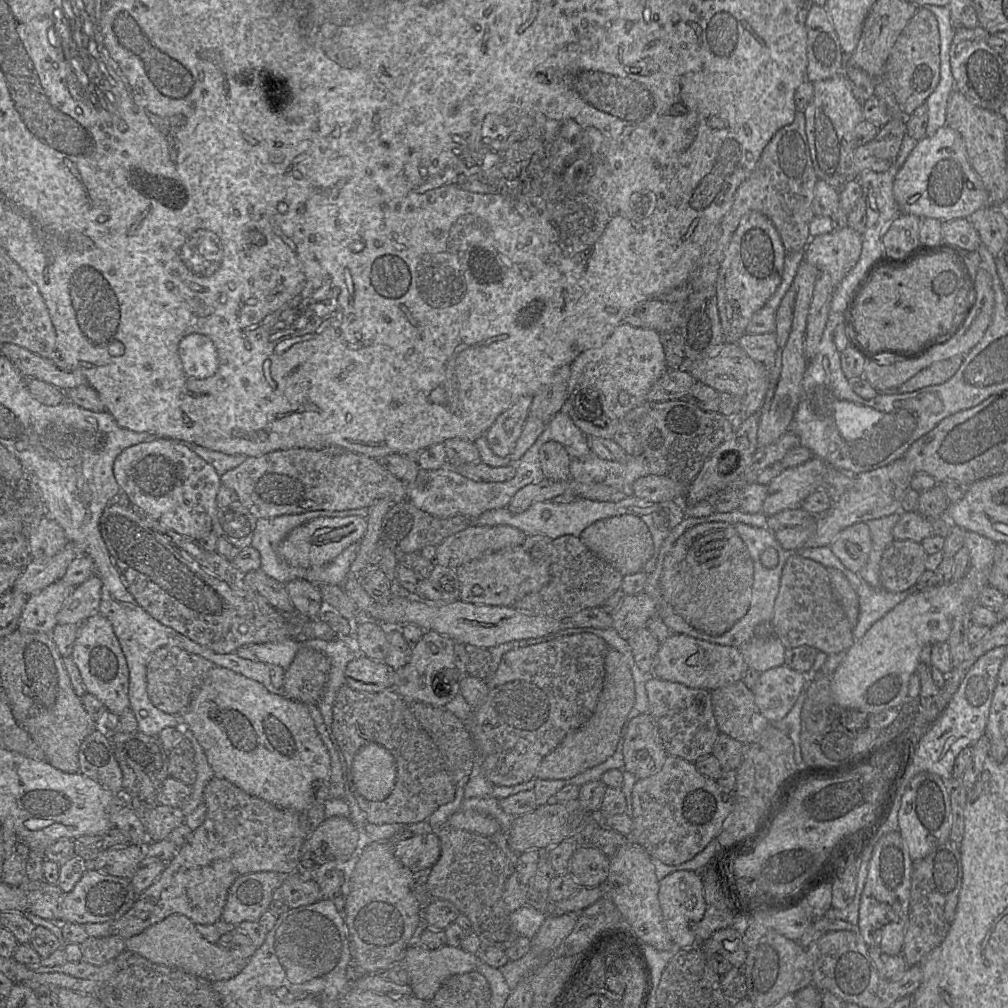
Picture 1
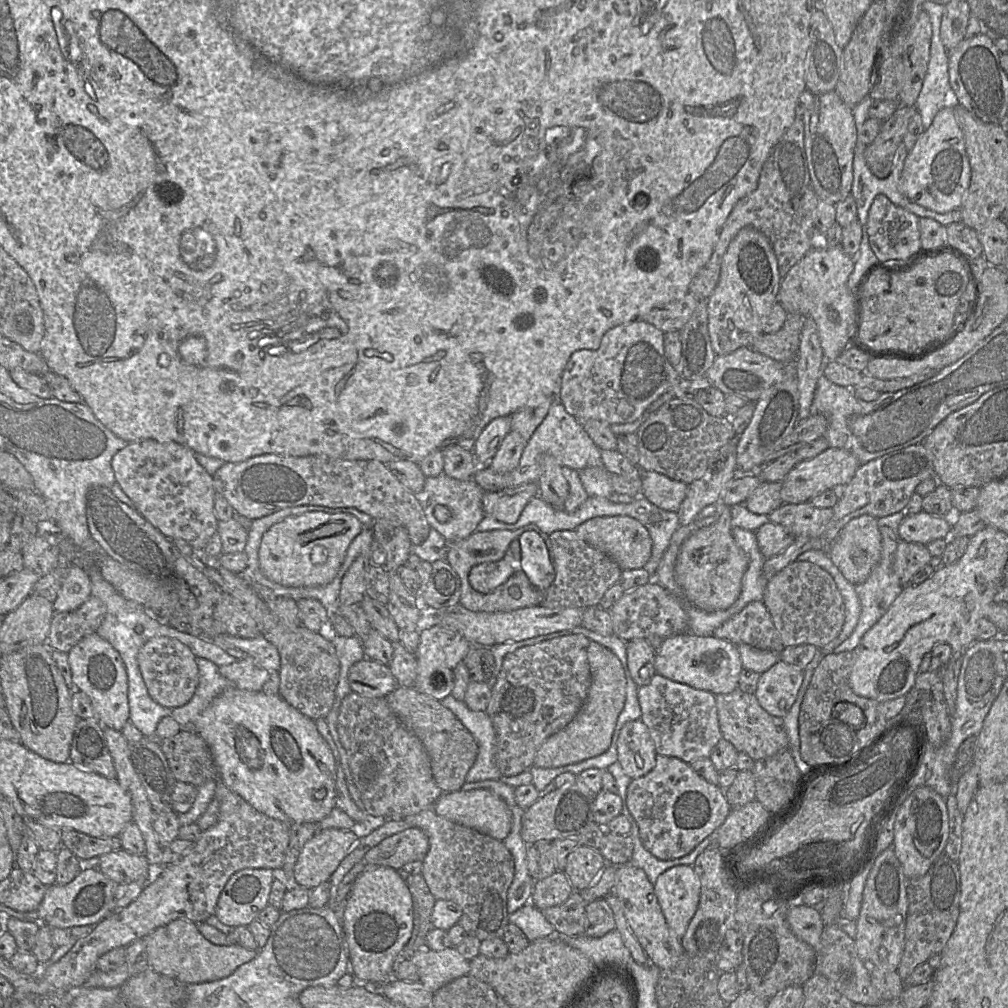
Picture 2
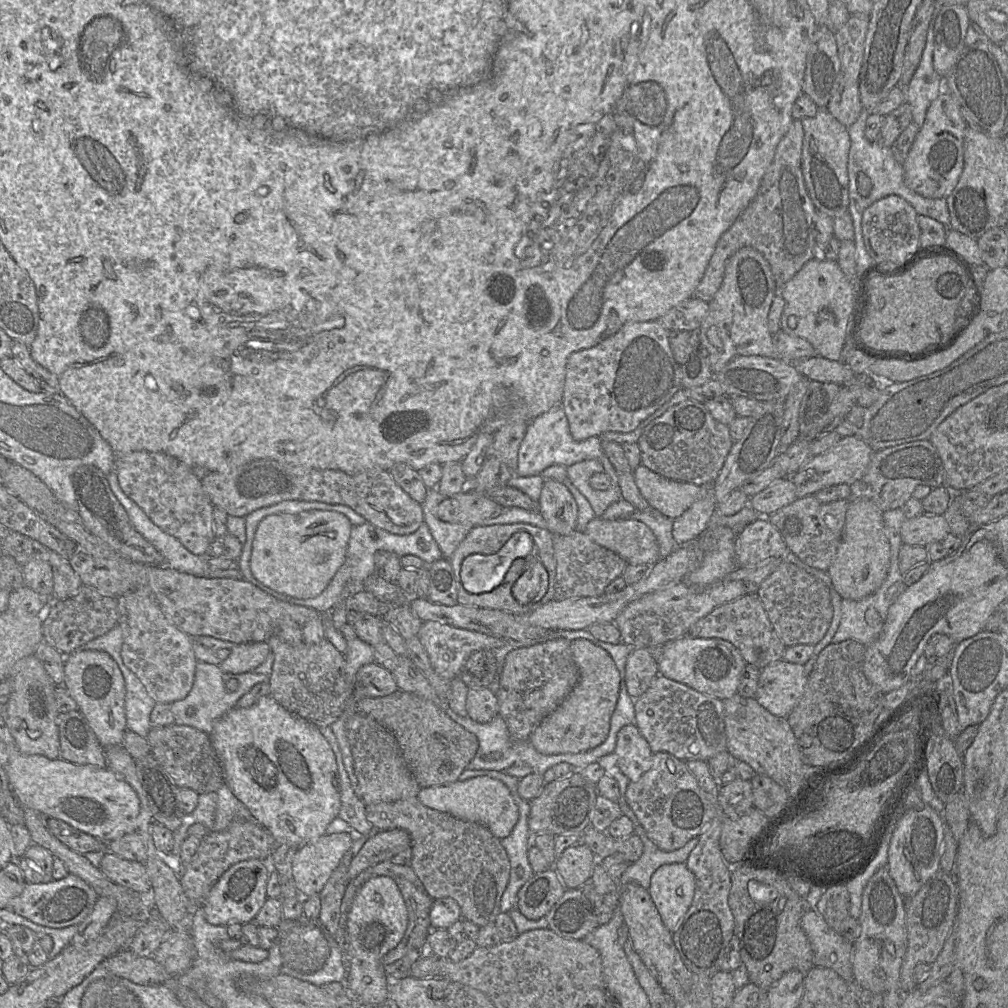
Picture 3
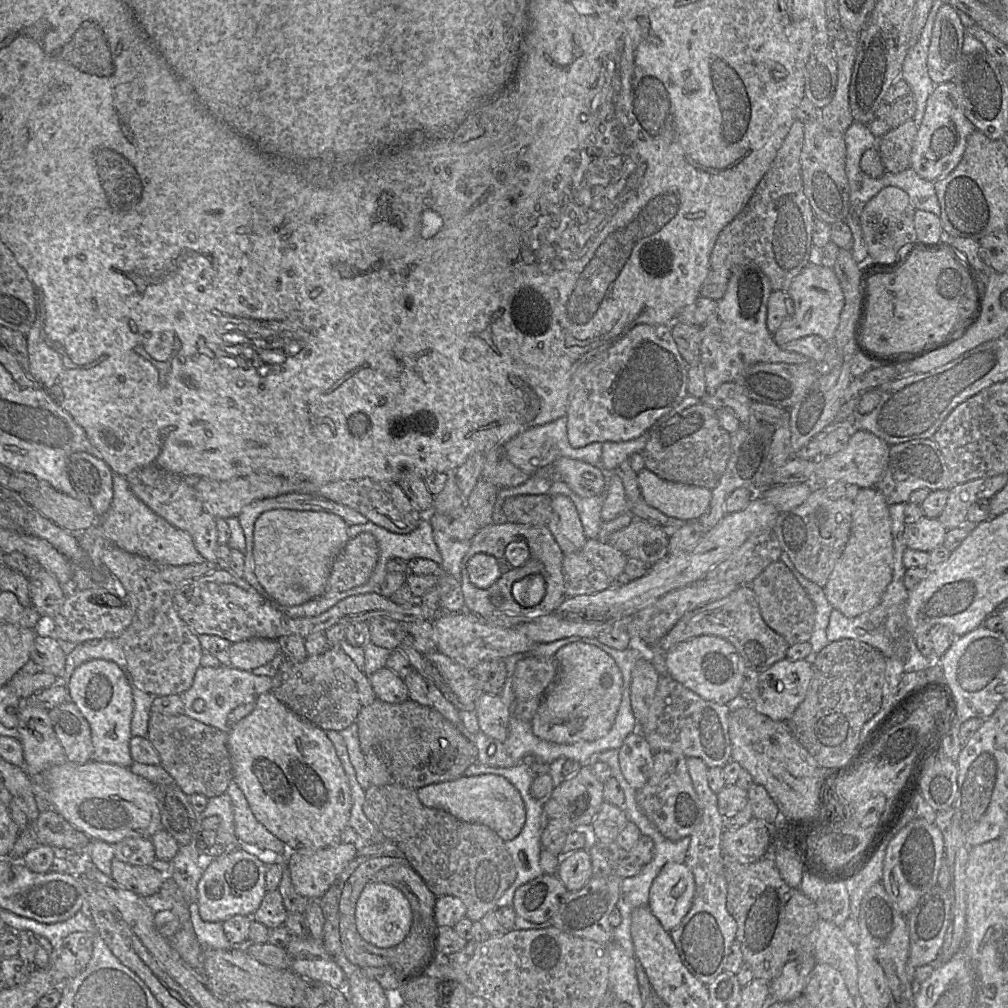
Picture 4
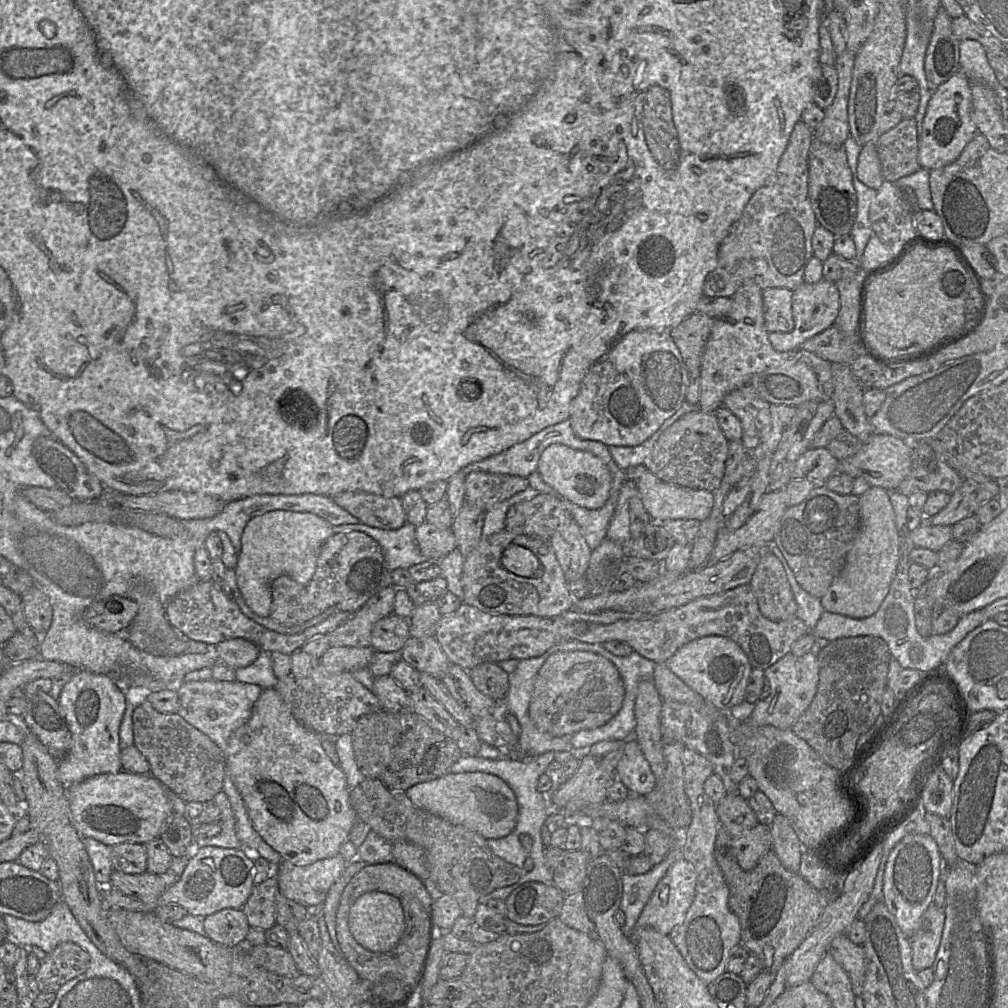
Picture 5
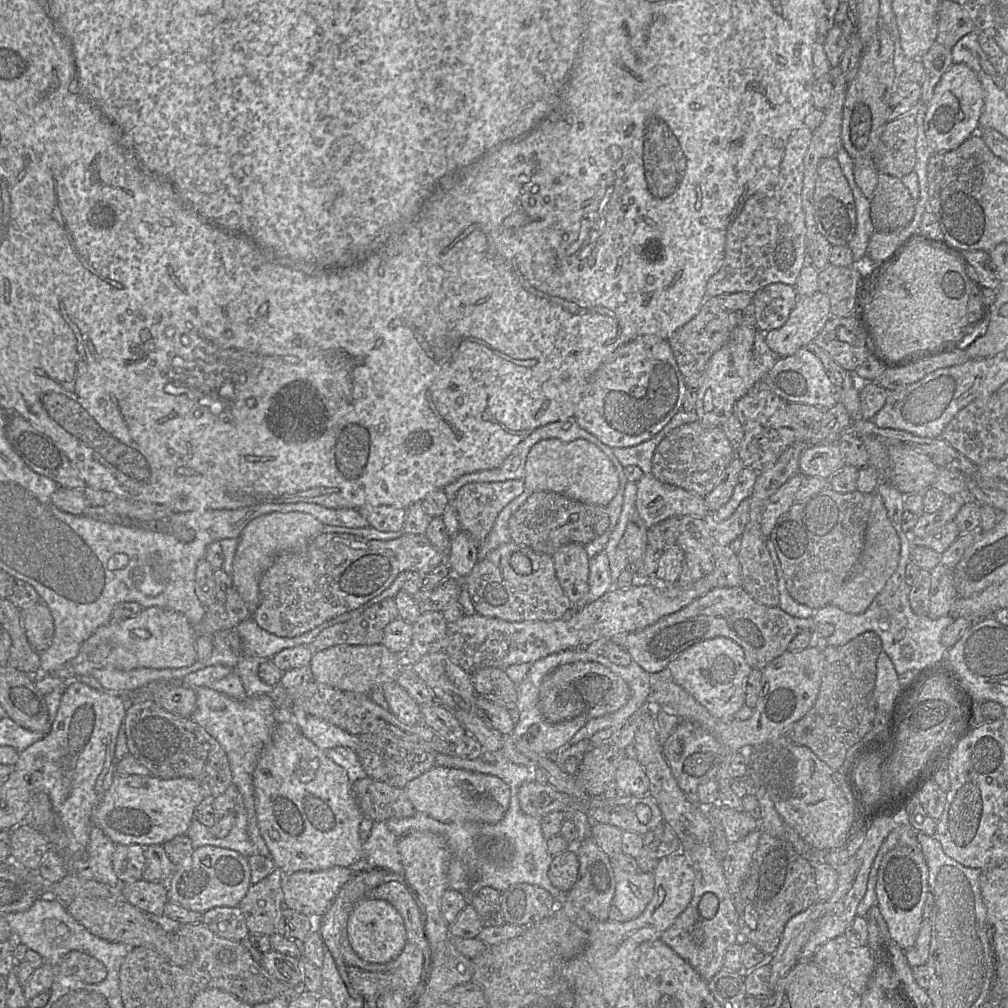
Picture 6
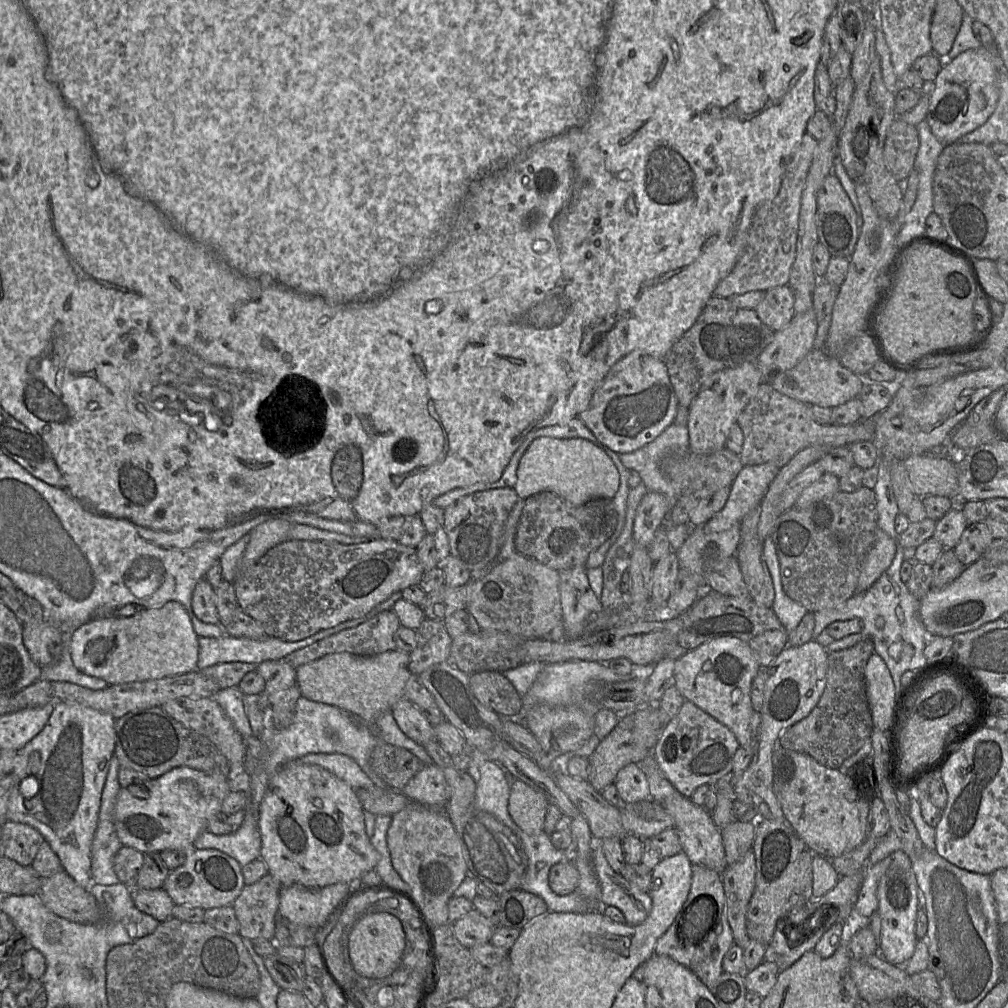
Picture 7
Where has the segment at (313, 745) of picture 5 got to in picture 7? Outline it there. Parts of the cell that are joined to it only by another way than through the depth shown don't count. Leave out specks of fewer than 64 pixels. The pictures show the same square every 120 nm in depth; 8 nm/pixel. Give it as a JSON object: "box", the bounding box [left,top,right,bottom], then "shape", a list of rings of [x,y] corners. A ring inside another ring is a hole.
{"box":[259,761,380,888],"shape":[[[299,761],[282,766],[269,782],[259,813],[260,858],[267,865],[268,874],[282,886],[322,888],[338,882],[357,883],[380,860],[379,852],[366,834],[364,813],[356,790],[328,770]]]}

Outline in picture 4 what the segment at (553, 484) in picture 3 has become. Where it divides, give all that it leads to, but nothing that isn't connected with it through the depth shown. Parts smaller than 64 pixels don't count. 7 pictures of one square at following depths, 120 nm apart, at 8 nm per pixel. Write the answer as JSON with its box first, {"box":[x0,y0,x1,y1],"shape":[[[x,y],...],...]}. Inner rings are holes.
{"box":[547,495,587,554],"shape":[[[554,495],[551,497],[550,509],[551,517],[547,527],[563,554],[579,551],[587,538],[572,500],[564,495]]]}

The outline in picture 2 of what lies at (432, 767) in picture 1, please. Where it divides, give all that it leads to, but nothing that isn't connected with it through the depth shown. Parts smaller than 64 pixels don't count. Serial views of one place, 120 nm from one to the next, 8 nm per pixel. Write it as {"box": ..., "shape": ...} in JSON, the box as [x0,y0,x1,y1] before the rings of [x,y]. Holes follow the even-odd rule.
{"box":[336,692,443,821],"shape":[[[350,692],[341,701],[336,728],[340,742],[348,756],[353,782],[359,791],[368,817],[401,821],[406,816],[431,808],[443,794],[433,779],[430,759],[423,744],[400,722],[390,709],[385,697],[363,697]],[[372,761],[378,765],[378,774],[373,780],[365,780],[363,779],[363,766]]]}

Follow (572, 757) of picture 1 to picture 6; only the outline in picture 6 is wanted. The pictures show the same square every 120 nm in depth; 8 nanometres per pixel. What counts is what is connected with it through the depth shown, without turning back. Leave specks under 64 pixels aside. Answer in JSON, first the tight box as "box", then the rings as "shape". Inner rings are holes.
{"box":[538,661,630,723],"shape":[[[580,661],[559,666],[544,678],[539,690],[538,707],[546,721],[559,723],[578,716],[594,719],[614,713],[630,697],[629,685],[609,668],[597,662]]]}

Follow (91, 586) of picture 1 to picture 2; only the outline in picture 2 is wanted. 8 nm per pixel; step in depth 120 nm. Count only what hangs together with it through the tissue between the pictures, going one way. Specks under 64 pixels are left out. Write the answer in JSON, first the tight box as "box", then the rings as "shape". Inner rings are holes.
{"box":[53,565,91,613],"shape":[[[68,565],[61,588],[53,601],[55,613],[78,608],[91,596],[91,580],[88,573],[76,566]]]}

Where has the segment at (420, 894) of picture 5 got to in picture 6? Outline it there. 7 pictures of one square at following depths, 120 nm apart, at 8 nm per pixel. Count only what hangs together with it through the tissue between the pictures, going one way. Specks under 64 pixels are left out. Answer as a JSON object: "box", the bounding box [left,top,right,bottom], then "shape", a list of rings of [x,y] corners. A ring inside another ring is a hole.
{"box":[315,869,406,982],"shape":[[[372,869],[370,871],[354,874],[350,881],[340,890],[329,911],[321,919],[315,920],[316,929],[323,940],[325,949],[327,949],[332,954],[339,969],[340,975],[345,982],[349,981],[347,974],[347,965],[345,964],[345,961],[342,957],[342,941],[345,941],[345,939],[347,939],[349,945],[351,946],[350,940],[347,936],[349,917],[357,903],[369,891],[391,881],[399,881],[400,883],[406,884],[404,876],[399,876],[398,874],[388,869]]]}

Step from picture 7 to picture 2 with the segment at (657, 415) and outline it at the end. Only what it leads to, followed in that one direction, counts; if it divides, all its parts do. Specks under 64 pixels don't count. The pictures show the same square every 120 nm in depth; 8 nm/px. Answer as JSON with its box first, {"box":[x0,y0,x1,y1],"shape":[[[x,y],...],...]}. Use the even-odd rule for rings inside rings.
{"box":[559,319,679,425],"shape":[[[640,319],[610,329],[597,350],[581,349],[569,358],[559,392],[559,400],[579,424],[589,420],[605,421],[610,425],[631,423],[637,420],[647,407],[669,391],[679,378],[678,368],[670,364],[664,351],[664,332]]]}

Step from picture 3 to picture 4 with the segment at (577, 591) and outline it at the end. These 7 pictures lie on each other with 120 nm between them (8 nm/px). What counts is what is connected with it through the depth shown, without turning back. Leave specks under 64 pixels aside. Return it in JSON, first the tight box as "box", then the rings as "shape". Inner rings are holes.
{"box":[562,538,627,596],"shape":[[[599,538],[587,539],[579,551],[564,555],[562,571],[565,596],[592,595],[609,589],[614,579],[624,572],[627,560],[624,553],[607,541],[601,541]]]}

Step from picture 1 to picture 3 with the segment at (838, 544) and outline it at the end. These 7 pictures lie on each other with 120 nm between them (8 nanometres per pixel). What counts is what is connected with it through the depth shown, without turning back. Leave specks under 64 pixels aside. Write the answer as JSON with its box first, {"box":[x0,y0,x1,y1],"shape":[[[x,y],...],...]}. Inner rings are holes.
{"box":[827,498,891,600],"shape":[[[861,498],[849,503],[841,541],[827,571],[833,588],[842,599],[861,600],[875,592],[887,577],[891,547],[885,532],[883,513],[869,499]]]}

